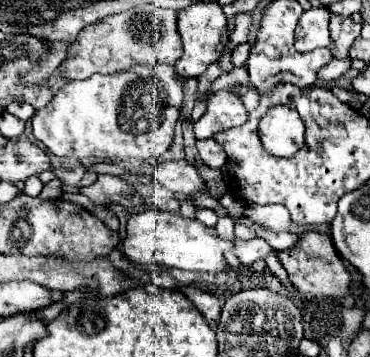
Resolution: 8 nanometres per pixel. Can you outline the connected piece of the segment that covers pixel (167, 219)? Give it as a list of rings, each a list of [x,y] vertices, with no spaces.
[[[148,207],[128,219],[128,233],[122,249],[124,257],[132,263],[160,263],[186,271],[218,273],[226,267],[224,251],[232,249],[232,241],[220,239],[214,227],[206,227],[198,219],[186,219],[176,213]]]

